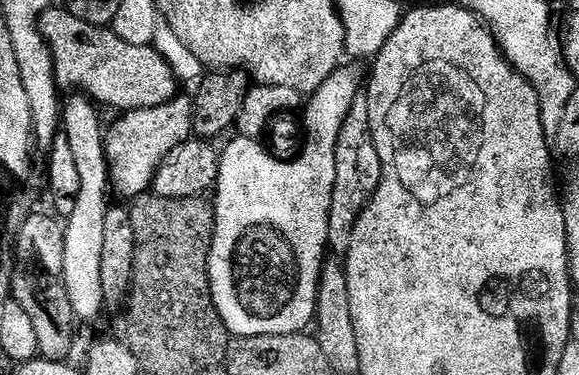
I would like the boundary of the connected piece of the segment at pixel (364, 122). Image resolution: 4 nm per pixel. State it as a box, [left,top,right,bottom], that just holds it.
[328,103,382,255]

